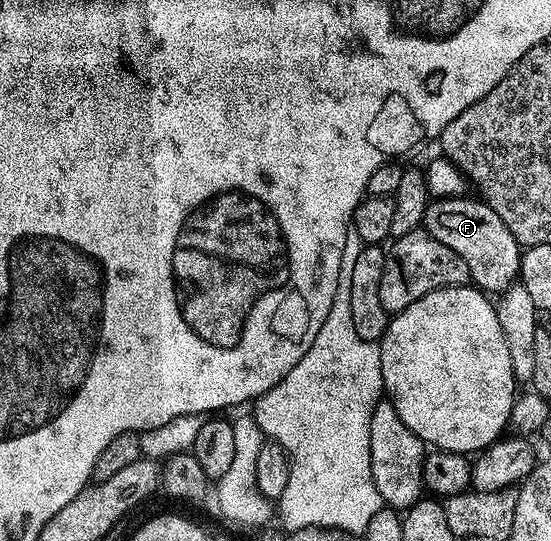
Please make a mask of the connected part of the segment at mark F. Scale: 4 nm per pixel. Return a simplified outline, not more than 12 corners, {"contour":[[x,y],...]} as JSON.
{"contour":[[479,198],[432,199],[423,230],[485,293],[520,274],[520,242]]}

